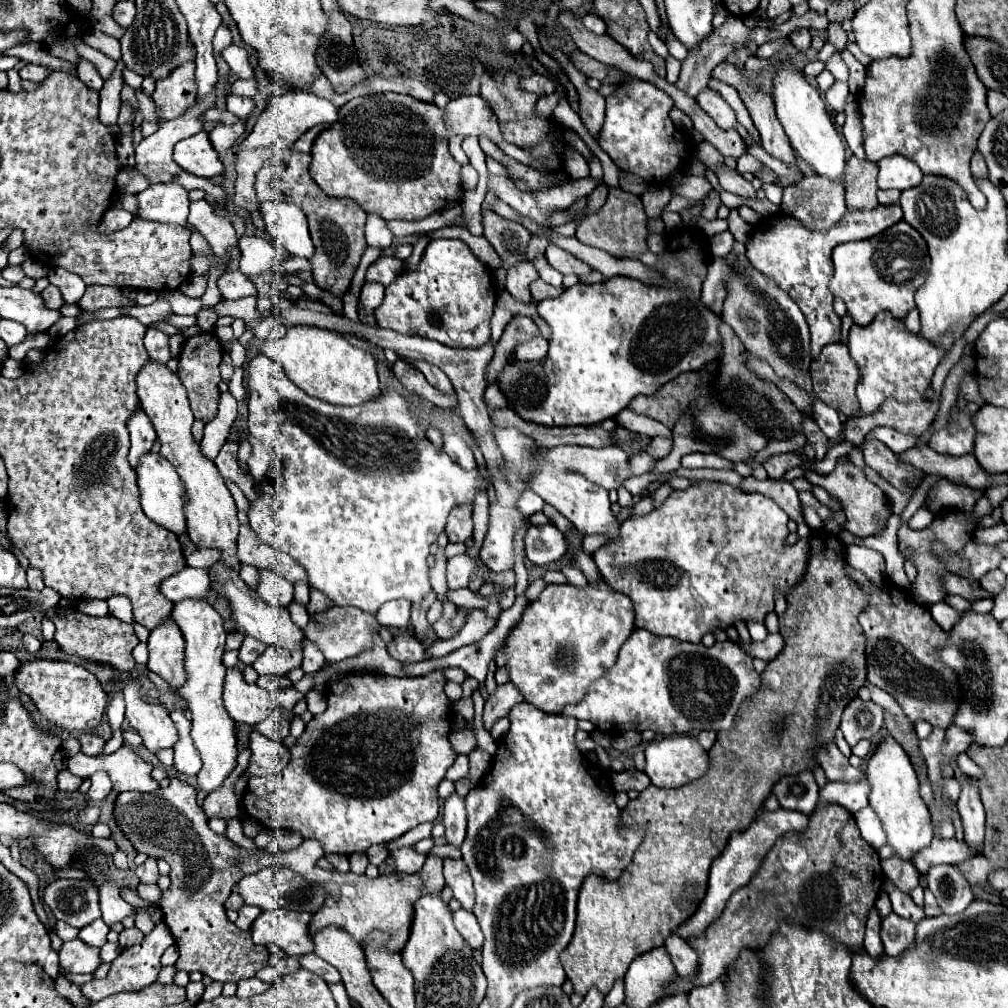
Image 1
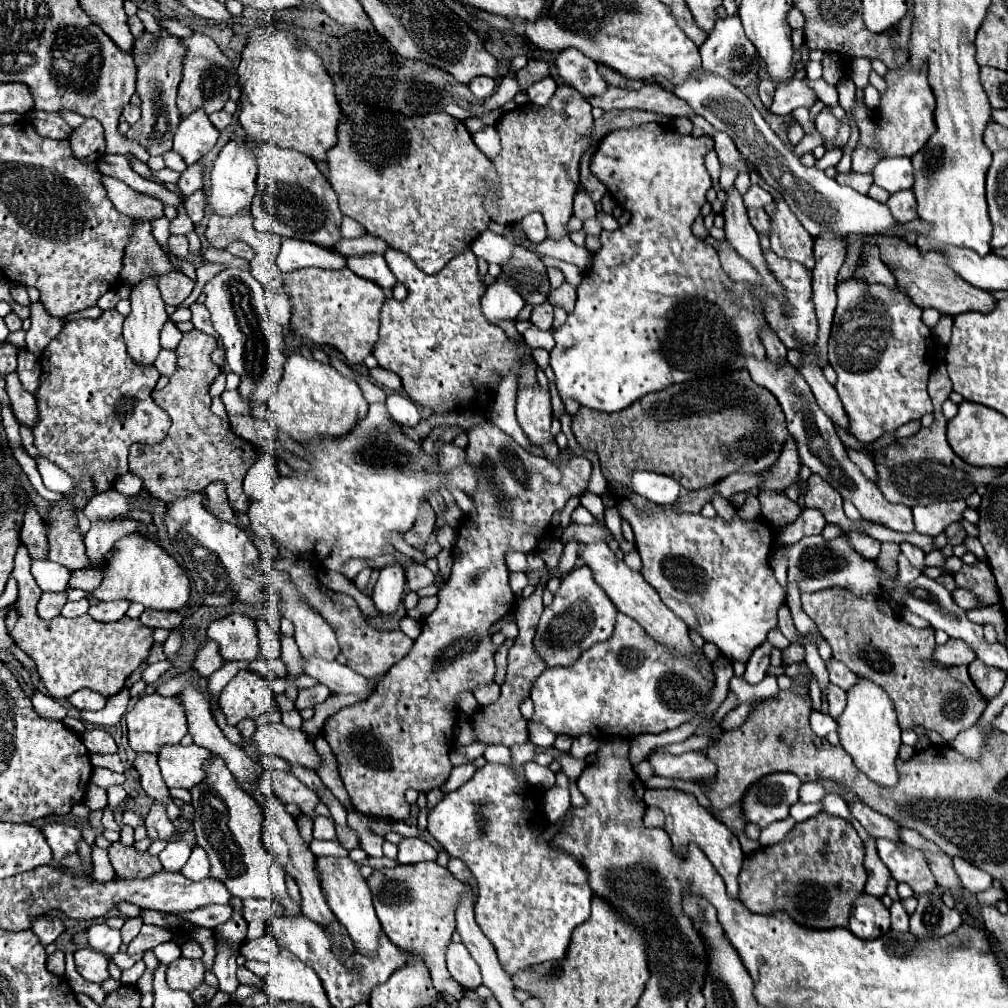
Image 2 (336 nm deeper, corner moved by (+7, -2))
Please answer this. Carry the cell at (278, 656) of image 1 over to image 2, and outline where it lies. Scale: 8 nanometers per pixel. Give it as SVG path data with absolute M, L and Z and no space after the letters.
M238 671L220 693L220 707L228 725L236 725L244 717L260 717L276 707L268 681L256 671Z

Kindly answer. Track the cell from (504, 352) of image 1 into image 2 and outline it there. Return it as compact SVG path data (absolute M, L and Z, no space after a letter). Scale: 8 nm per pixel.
M544 301L540 305L534 305L532 317L530 317L532 325L536 325L542 331L550 331L552 329L552 321L554 321L554 313L552 313L552 305L548 301Z

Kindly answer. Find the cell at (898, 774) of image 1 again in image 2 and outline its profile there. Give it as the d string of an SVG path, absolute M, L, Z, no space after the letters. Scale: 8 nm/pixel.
M860 679L860 687L854 687L848 693L848 707L844 709L844 715L840 715L838 735L844 751L854 759L856 767L868 779L884 787L894 787L898 783L896 759L898 749L902 745L900 727L896 721L892 701L888 699L888 695L884 695L884 691L880 691L880 687L876 687L876 683Z

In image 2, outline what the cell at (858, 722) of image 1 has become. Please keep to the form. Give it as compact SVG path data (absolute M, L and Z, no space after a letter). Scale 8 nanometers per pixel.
M830 685L828 687L828 713L832 719L838 719L842 715L842 711L846 709L846 693L840 691L840 687Z

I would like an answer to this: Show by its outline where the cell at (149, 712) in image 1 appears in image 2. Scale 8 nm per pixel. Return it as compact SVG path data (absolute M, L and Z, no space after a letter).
M168 745L158 751L158 765L168 787L190 789L200 779L204 779L204 761L208 759L208 749L192 745Z

